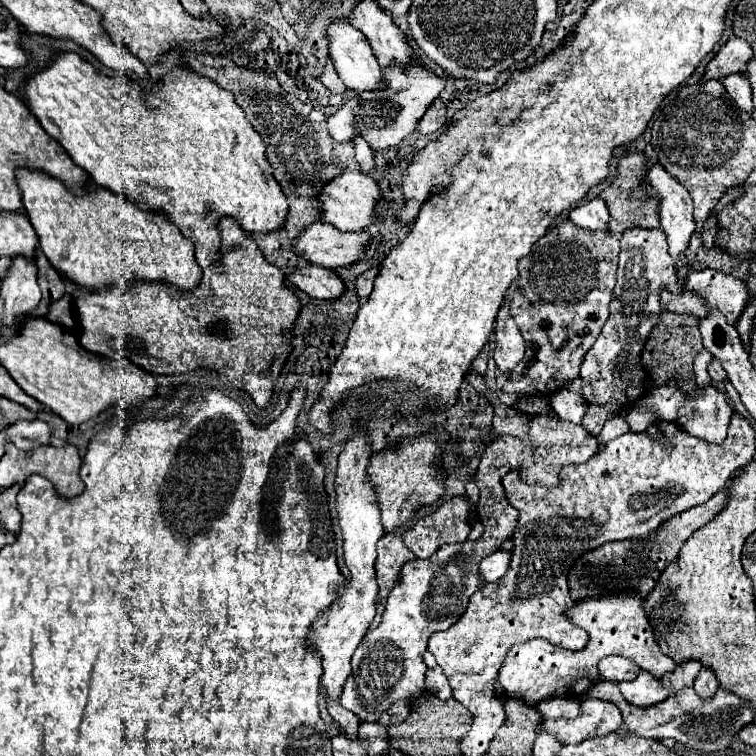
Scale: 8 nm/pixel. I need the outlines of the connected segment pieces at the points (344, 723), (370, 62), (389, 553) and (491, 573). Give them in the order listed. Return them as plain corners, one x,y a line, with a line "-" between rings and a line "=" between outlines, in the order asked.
334,701
334,705
328,705
328,713
330,717
340,725
340,729
346,733
348,739
356,739
356,733
358,733
358,717
350,711
346,711
338,701
=
336,19
328,25
328,41
330,41
330,59
334,63
334,69
348,89
362,93
362,91
384,91
388,87
382,77
382,67
378,65
370,49
370,43
366,41
366,35
362,31
358,31
356,27
352,27
342,19
=
386,533
378,541
378,557
376,557
376,581
378,595
388,595
392,585
396,583
400,569
406,561
414,559
414,553
404,545
402,535
=
496,551
496,553
492,553
490,557
486,557
486,559
478,565
478,571
480,571
480,577
482,577
484,581
492,583
492,581
498,581
498,579
506,573
508,565
510,565
510,553
506,553
506,551

